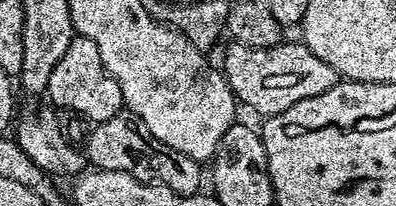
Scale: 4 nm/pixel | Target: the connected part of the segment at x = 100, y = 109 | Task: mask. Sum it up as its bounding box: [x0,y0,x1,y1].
[47,36,123,124]

